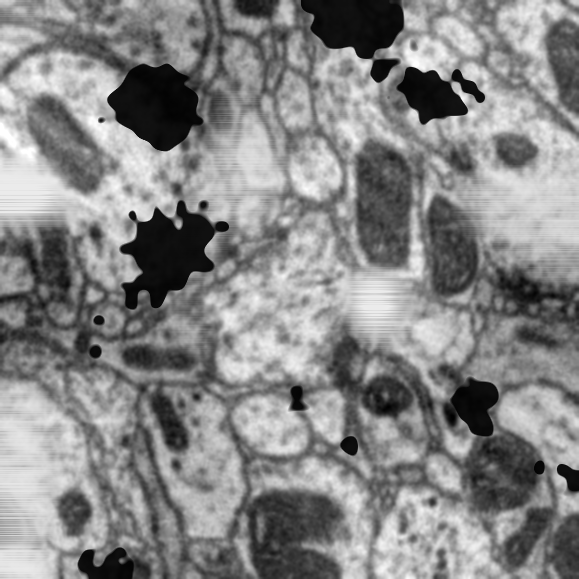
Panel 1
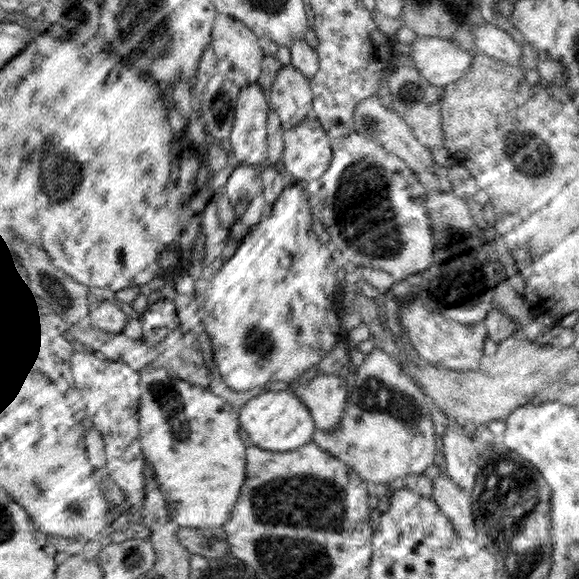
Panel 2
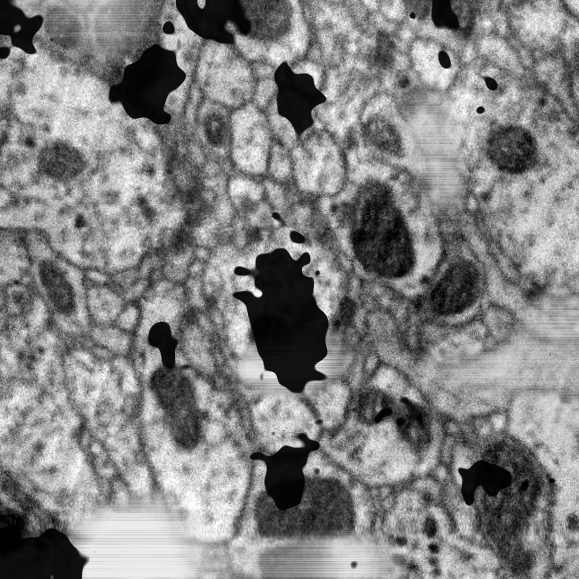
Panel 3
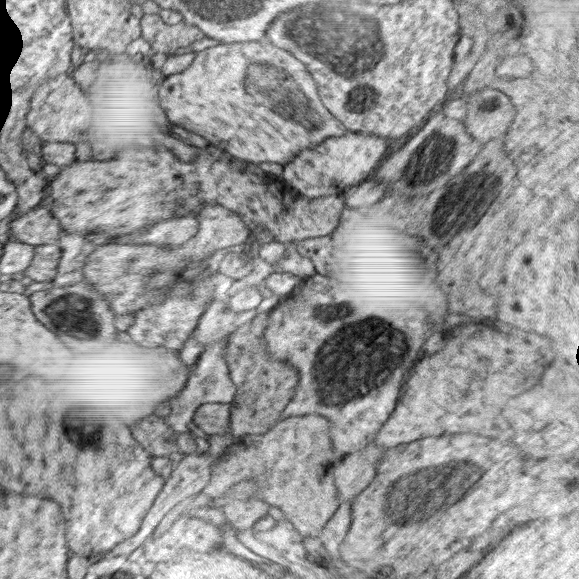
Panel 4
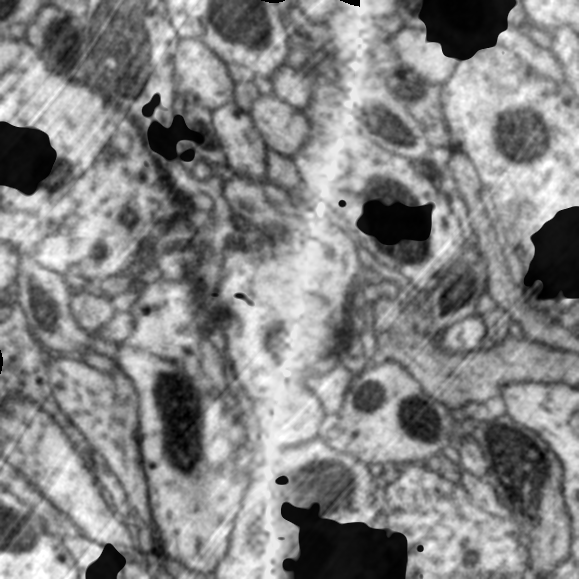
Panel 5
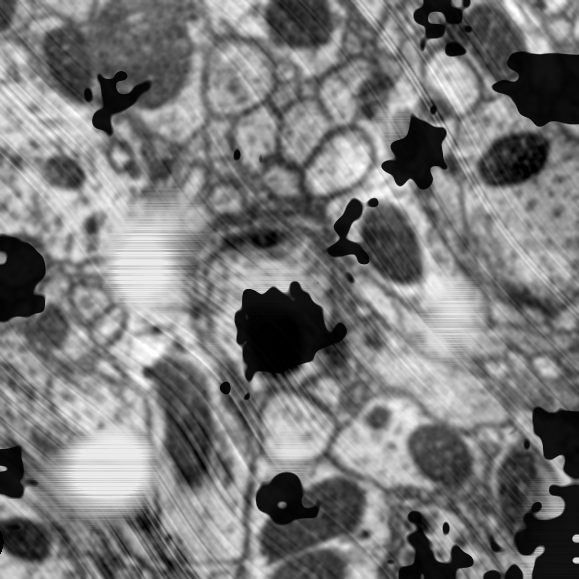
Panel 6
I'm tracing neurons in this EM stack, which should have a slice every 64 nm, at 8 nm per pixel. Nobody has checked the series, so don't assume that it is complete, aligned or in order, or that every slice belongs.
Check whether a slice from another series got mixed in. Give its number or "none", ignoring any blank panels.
4

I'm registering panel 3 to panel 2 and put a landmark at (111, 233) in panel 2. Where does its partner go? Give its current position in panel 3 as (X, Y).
(113, 214)

